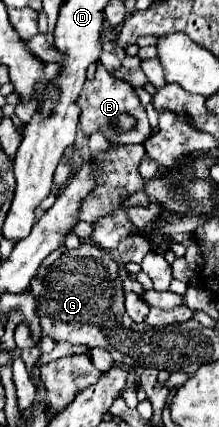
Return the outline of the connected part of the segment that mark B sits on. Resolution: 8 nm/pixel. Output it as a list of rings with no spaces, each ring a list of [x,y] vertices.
[[[103,67],[97,69],[95,79],[85,81],[83,93],[79,95],[79,107],[81,107],[81,131],[89,137],[93,131],[101,131],[109,141],[115,141],[119,145],[127,143],[145,143],[145,139],[151,135],[151,125],[145,113],[145,107],[141,105],[139,97],[135,95],[135,89],[121,79],[111,77]]]

